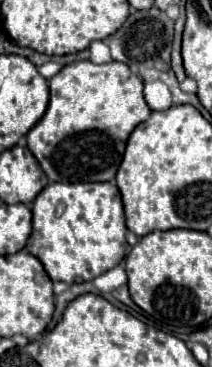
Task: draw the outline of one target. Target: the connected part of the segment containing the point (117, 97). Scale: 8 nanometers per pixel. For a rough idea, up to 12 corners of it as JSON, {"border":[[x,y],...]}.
{"border":[[122,62],[66,64],[26,134],[50,182],[116,176],[150,116]]}

